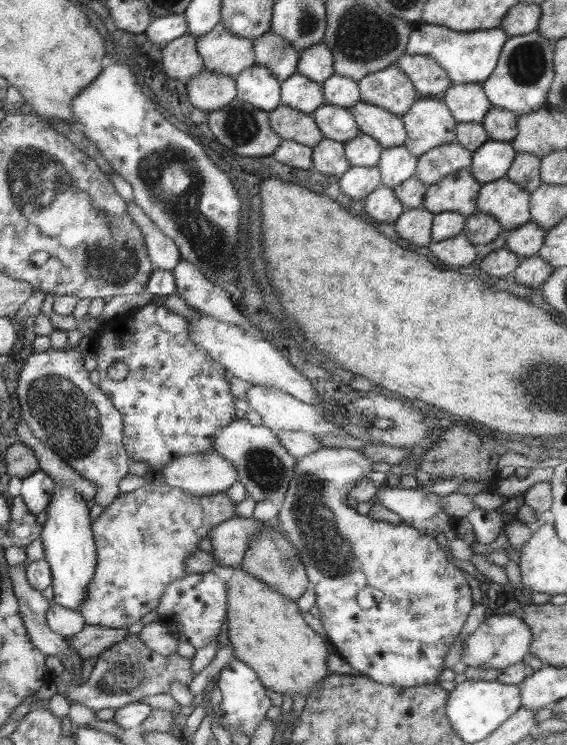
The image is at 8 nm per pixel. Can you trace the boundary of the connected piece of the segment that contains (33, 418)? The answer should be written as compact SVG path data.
M75 348L52 349L33 352L25 361L18 374L17 404L20 418L26 422L35 438L41 439L63 462L73 468L81 478L88 480L95 489L92 498L105 508L117 496L118 484L128 474L130 459L122 443L122 420L111 401L89 381L88 372L83 367L83 359Z

